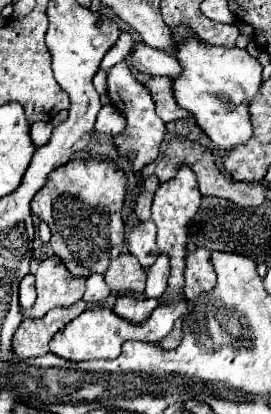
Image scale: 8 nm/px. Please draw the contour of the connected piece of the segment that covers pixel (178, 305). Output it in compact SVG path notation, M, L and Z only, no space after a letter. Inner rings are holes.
M173 301L159 305L147 321L143 323L131 323L127 319L121 319L117 313L105 307L87 309L77 319L73 319L63 331L59 331L51 339L51 353L57 357L69 359L69 361L87 361L87 359L115 359L121 353L121 345L125 341L145 341L145 343L159 343L169 331L173 329L175 319L179 319L187 311L187 301Z

